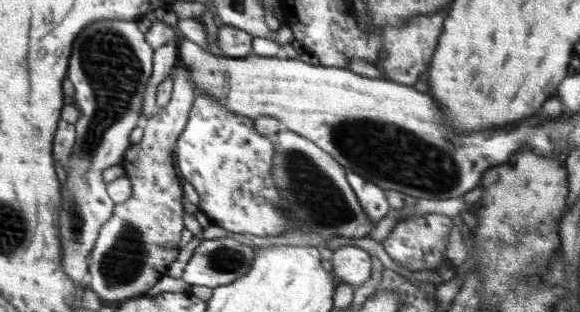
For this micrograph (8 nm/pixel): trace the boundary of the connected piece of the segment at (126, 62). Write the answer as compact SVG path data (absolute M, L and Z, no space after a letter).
M101 19L90 22L79 36L75 37L73 50L69 56L69 80L75 87L73 100L81 109L81 117L74 123L76 139L68 158L66 178L61 184L61 234L65 238L65 274L78 284L85 284L88 266L85 258L92 254L98 240L100 228L111 218L117 205L108 195L103 181L103 170L121 164L124 154L131 147L129 135L139 126L143 110L144 94L147 92L152 69L155 67L155 48L149 44L145 34L137 28L136 20Z

